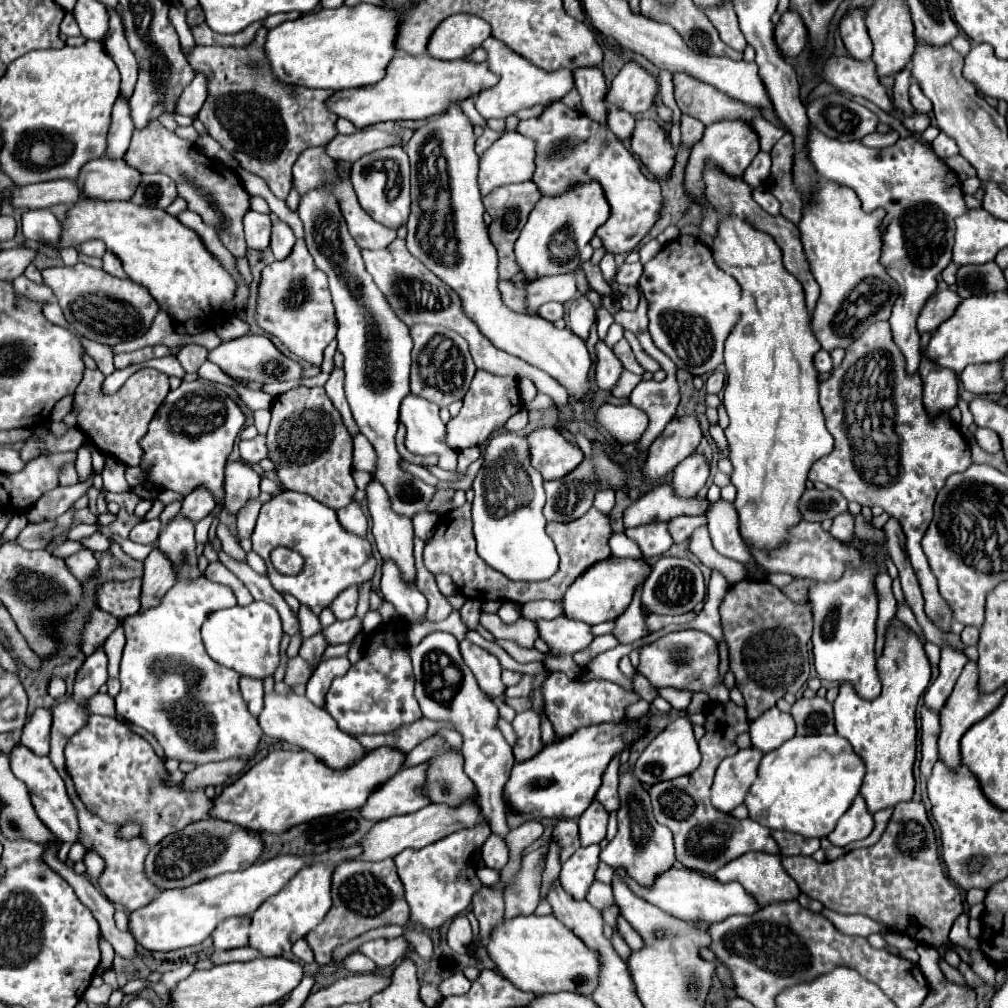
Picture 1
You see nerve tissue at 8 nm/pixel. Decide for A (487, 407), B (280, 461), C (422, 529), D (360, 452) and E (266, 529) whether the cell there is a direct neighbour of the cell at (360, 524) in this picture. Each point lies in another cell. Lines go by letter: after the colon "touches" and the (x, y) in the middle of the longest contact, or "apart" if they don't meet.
A: apart
B: touches (345, 506)
C: apart
D: apart
E: touches (345, 528)

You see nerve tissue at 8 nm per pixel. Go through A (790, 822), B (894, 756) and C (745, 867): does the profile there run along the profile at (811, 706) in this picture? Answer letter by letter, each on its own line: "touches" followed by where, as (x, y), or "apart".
A: touches (815, 734)
B: touches (834, 718)
C: apart

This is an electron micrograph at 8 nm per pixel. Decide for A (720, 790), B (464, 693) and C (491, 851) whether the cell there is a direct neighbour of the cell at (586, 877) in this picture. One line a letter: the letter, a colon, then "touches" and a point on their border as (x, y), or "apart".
A: apart
B: apart
C: apart

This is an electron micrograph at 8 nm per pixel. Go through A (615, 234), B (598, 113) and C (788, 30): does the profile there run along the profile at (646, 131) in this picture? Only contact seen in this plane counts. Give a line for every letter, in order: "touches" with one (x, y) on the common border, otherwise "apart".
A: touches (634, 156)
B: apart
C: apart

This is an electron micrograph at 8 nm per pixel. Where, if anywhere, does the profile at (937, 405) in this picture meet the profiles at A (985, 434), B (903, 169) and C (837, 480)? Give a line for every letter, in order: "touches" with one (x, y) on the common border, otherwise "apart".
A: apart
B: touches (920, 363)
C: touches (923, 402)

